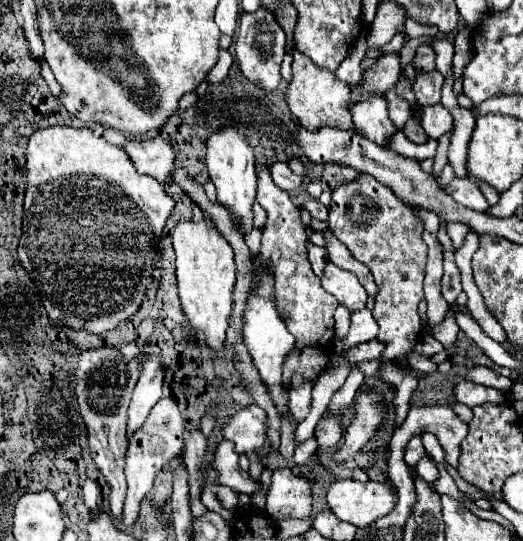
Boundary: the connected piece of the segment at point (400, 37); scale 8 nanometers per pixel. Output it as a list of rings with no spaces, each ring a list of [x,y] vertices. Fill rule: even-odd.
[[[404,33],[396,34],[396,36],[394,36],[394,38],[388,44],[386,44],[386,46],[383,46],[381,48],[382,55],[386,55],[392,52],[394,53],[400,52],[402,48],[402,41],[407,41],[407,40],[408,37],[406,34]]]

